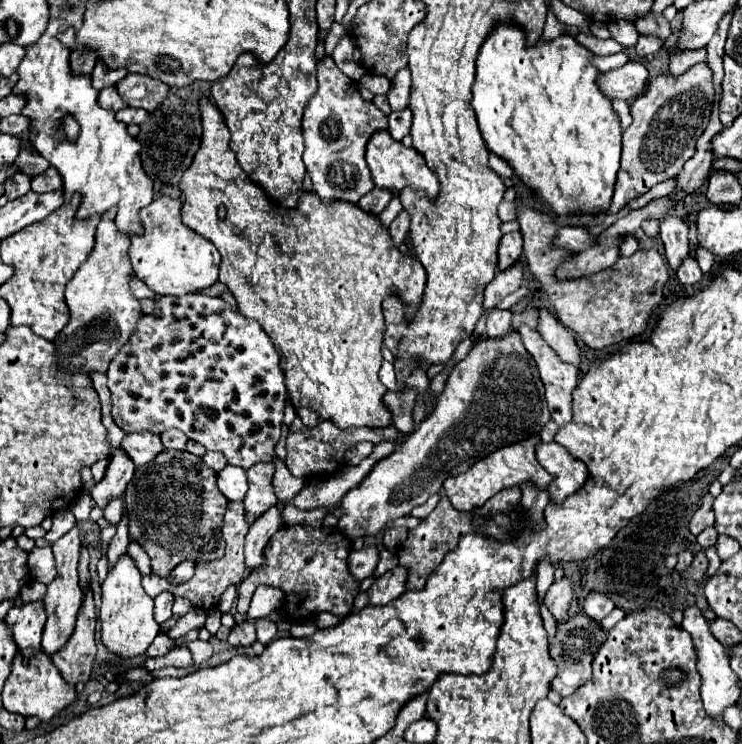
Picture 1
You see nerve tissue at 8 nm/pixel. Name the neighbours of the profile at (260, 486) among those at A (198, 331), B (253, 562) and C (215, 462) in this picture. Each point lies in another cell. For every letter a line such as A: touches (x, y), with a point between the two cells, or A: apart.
A: touches (260, 463)
B: touches (262, 514)
C: apart

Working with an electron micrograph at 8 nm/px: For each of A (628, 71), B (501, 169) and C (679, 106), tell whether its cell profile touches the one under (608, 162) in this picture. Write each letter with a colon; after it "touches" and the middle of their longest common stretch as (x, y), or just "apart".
A: touches (599, 88)
B: touches (503, 160)
C: touches (617, 172)

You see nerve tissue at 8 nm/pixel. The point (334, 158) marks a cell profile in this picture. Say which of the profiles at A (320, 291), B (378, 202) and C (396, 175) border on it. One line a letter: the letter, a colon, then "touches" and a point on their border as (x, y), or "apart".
A: touches (332, 203)
B: touches (362, 195)
C: touches (365, 156)

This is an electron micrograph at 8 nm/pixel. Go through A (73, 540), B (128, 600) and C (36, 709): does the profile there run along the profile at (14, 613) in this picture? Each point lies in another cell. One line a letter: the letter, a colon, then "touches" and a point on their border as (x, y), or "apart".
A: touches (44, 624)
B: apart
C: touches (31, 654)

